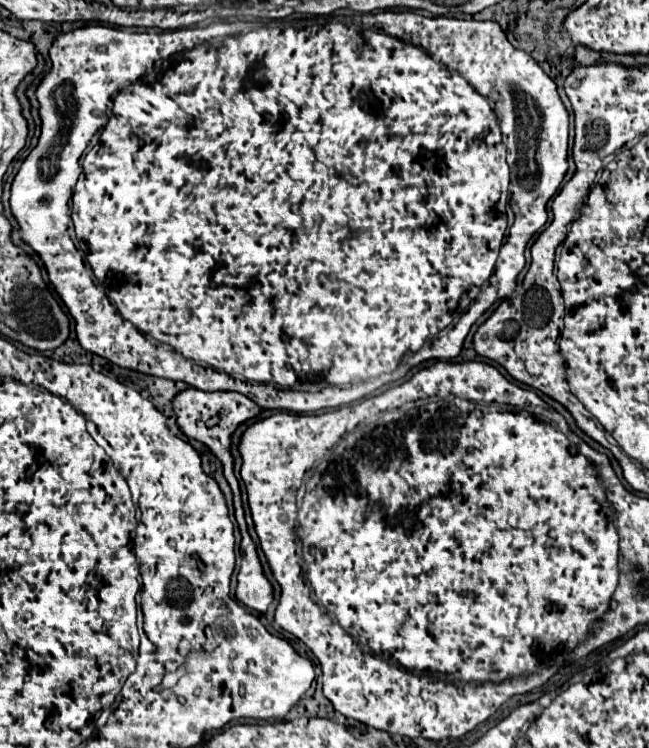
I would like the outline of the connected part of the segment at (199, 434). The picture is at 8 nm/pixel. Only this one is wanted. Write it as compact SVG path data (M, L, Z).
M184 389L180 391L174 401L174 413L176 413L176 425L178 429L188 437L188 439L196 439L200 443L204 443L222 463L224 469L224 477L228 481L228 485L232 487L232 493L236 497L236 511L238 515L244 513L242 505L240 505L240 487L238 481L234 477L234 463L232 463L232 455L230 455L230 435L234 433L234 429L238 427L238 423L252 419L260 413L260 407L254 405L248 397L234 393L234 391L200 391L200 389Z

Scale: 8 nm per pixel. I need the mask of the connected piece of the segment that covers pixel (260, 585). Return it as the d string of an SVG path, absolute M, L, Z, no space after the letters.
M246 539L242 541L240 549L242 549L242 565L238 573L236 599L252 611L266 613L266 609L272 603L272 585L264 577L254 543Z

